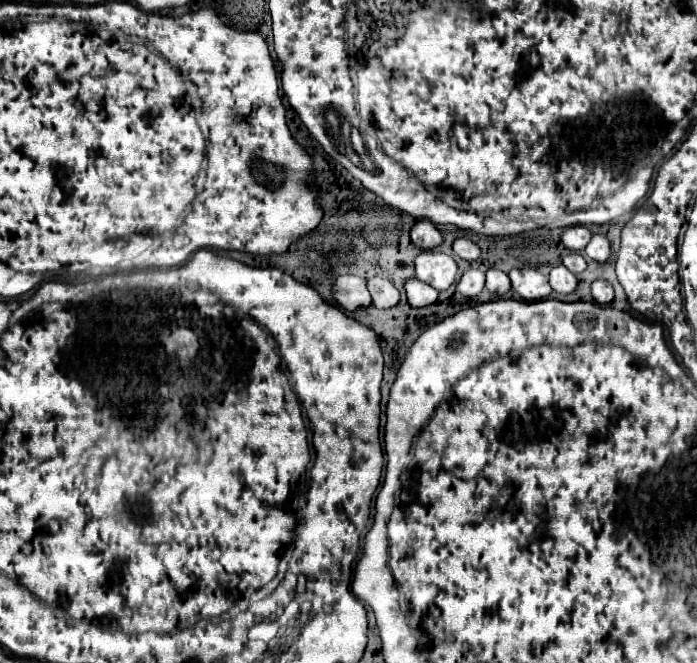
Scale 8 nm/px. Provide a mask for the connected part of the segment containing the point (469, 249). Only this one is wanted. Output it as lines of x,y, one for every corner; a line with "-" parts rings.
466,237
456,239
454,245
452,245
452,249
454,249
454,253
456,253
460,259
466,259
466,261
476,261
476,259
480,257
478,245
476,245
474,241
466,239

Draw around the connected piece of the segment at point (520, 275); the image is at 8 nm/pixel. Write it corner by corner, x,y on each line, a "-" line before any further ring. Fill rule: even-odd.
512,269
508,273
510,281
512,281
512,289
528,301
536,301
536,299
544,299
552,293
552,287
548,283
548,279
534,271
534,269

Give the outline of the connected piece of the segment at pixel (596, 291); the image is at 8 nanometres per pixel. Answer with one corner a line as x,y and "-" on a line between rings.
594,281
592,283
592,297
596,299
596,303
608,305
614,299
614,289
608,281

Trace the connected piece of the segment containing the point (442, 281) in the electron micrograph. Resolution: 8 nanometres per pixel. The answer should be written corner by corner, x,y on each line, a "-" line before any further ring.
424,251
416,259
416,277
428,285
432,285
438,291
448,289
456,281
456,261
450,255
436,253
436,251

